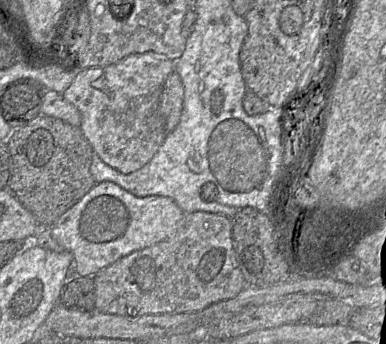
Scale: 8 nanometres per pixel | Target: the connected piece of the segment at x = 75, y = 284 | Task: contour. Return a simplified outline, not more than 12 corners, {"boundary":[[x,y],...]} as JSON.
{"boundary":[[93,277],[63,285],[58,304],[95,309]]}

